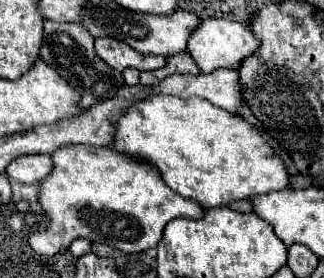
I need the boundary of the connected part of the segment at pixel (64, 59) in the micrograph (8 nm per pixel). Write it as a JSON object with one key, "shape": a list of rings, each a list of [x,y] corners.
{"shape":[[[44,21],[44,39],[40,47],[40,59],[50,67],[56,67],[60,75],[80,93],[80,107],[88,109],[96,103],[112,99],[124,85],[122,73],[108,67],[94,51],[94,37],[80,23],[54,23]]]}

